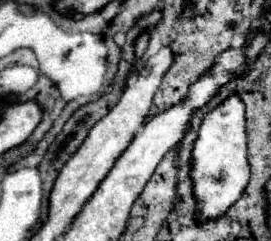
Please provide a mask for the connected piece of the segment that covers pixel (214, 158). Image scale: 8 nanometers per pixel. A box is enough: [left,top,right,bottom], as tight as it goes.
[190,92,250,222]

